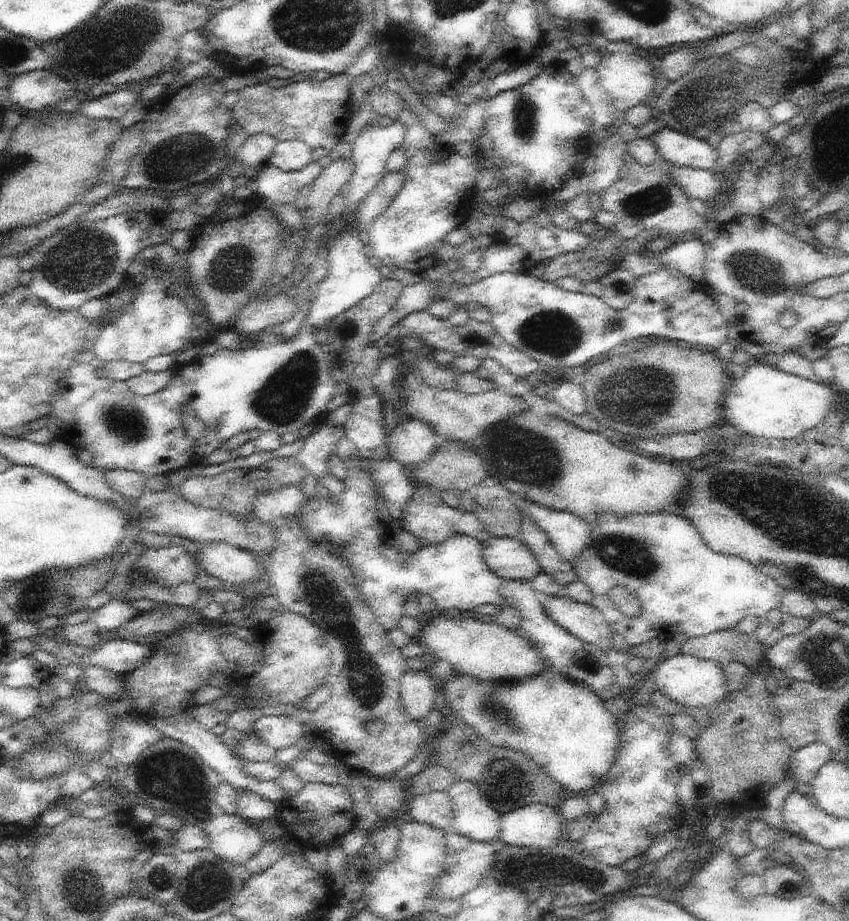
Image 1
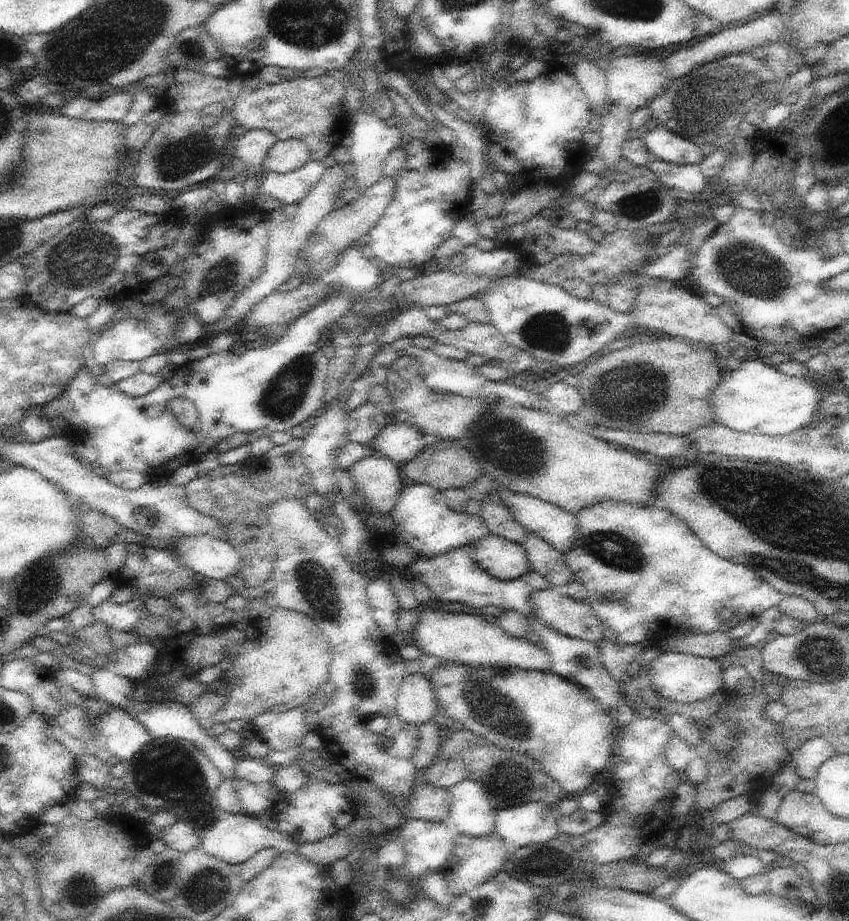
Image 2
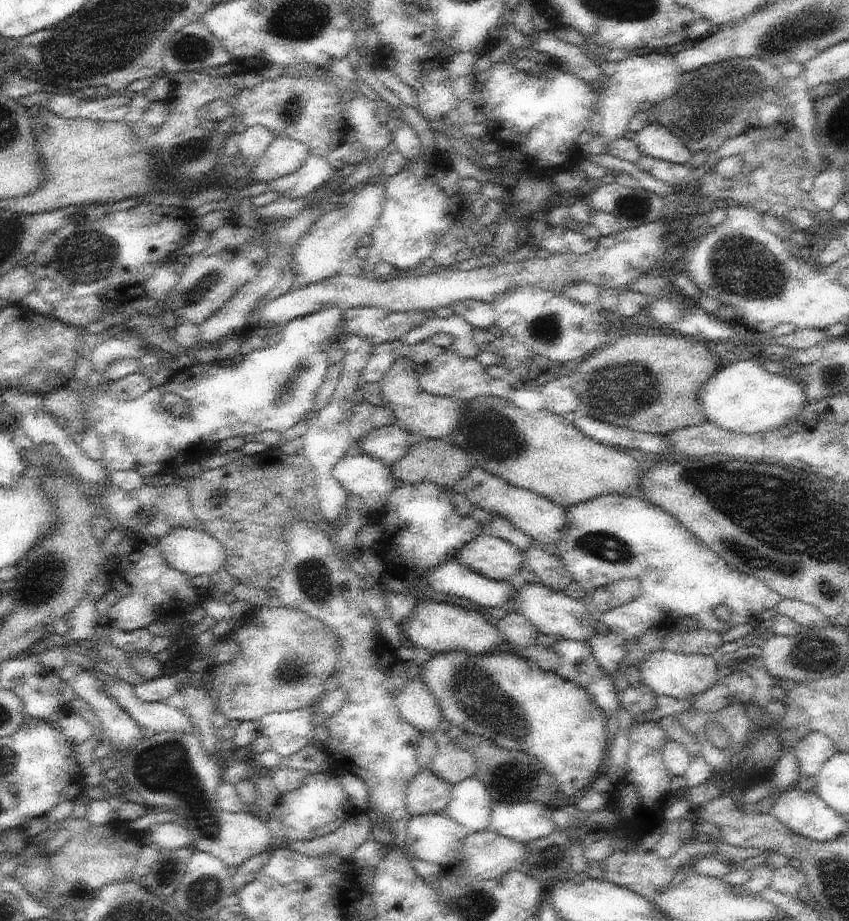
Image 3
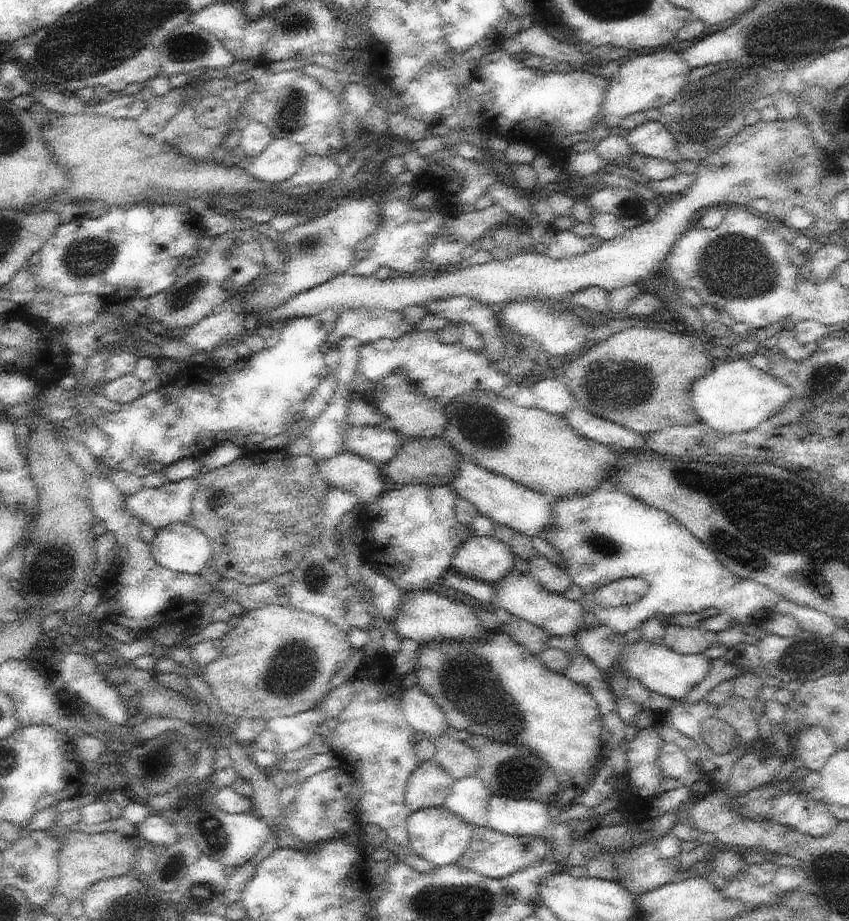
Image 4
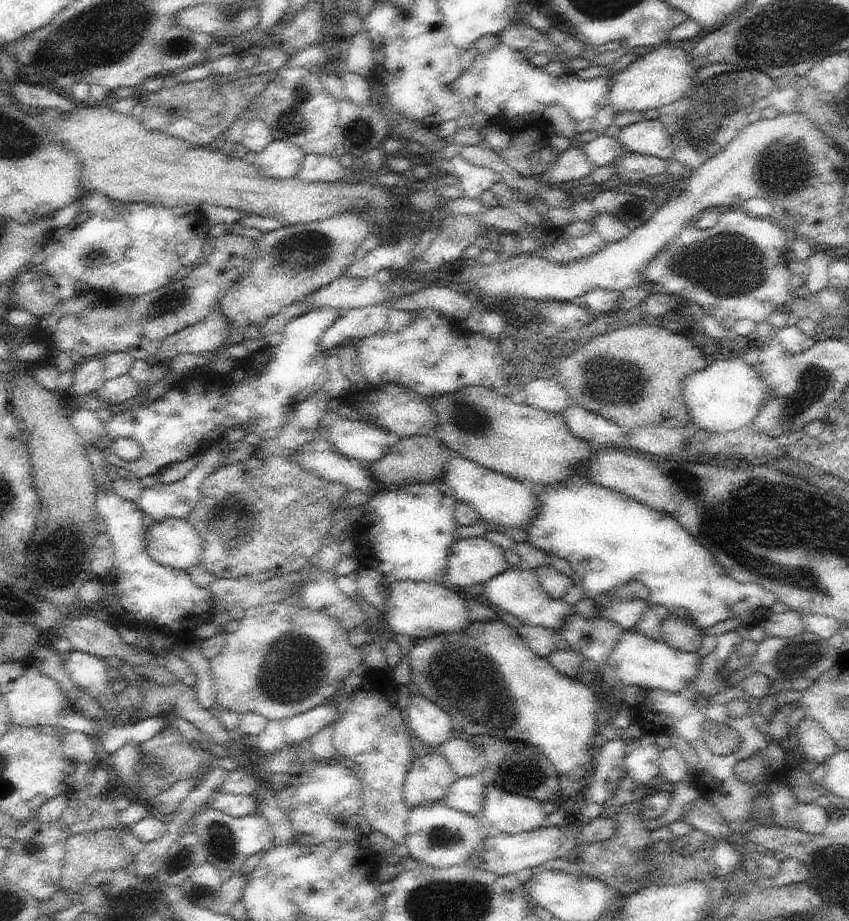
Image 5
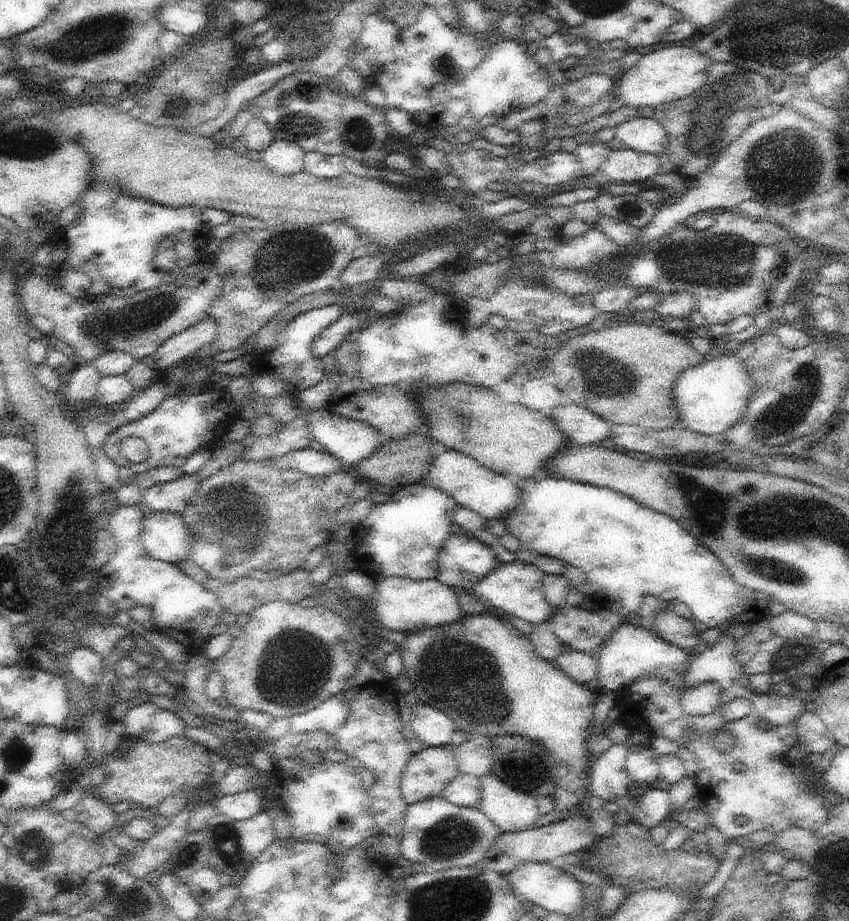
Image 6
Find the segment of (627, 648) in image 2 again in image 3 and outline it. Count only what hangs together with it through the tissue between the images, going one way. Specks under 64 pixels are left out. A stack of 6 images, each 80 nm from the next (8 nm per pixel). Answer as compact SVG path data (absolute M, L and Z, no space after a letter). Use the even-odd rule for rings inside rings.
M612 632L606 634L594 634L588 644L598 664L610 675L616 676L618 674L618 664L622 662L626 652L626 642L618 635Z

